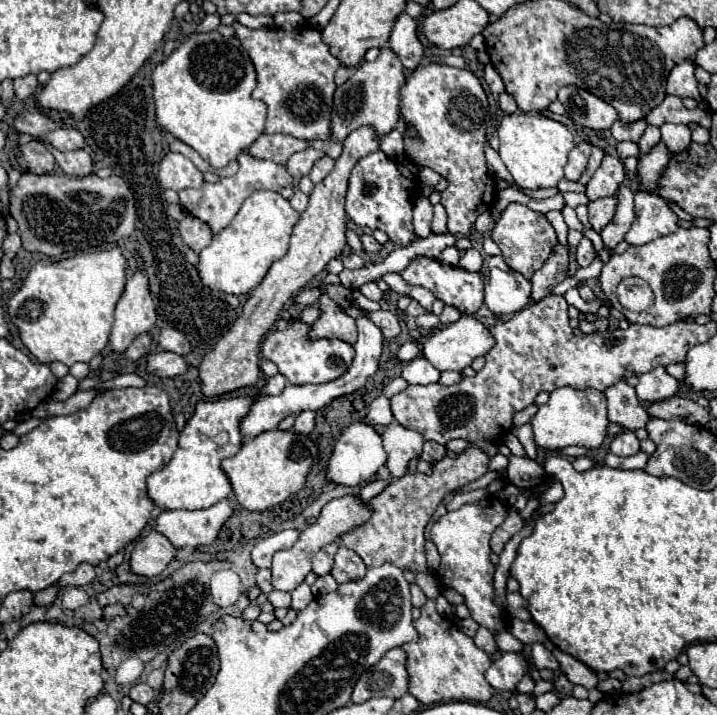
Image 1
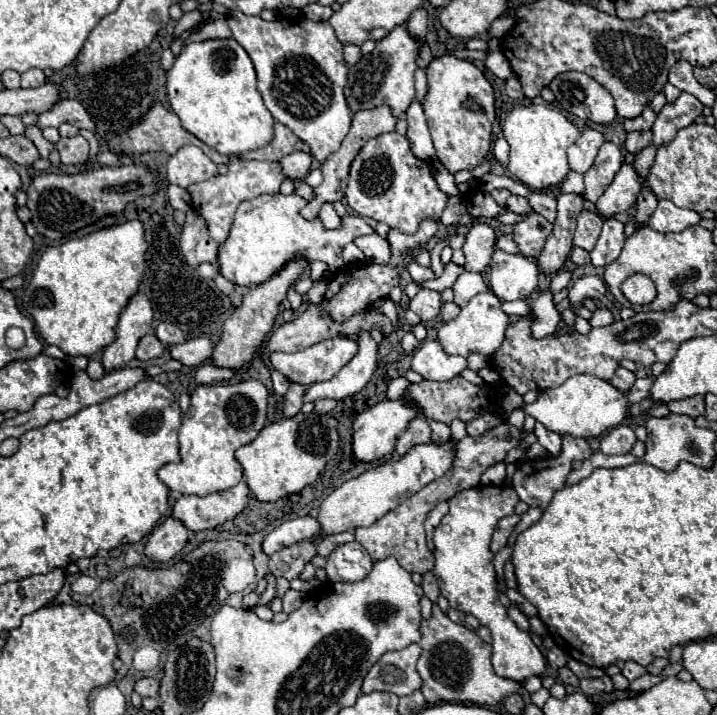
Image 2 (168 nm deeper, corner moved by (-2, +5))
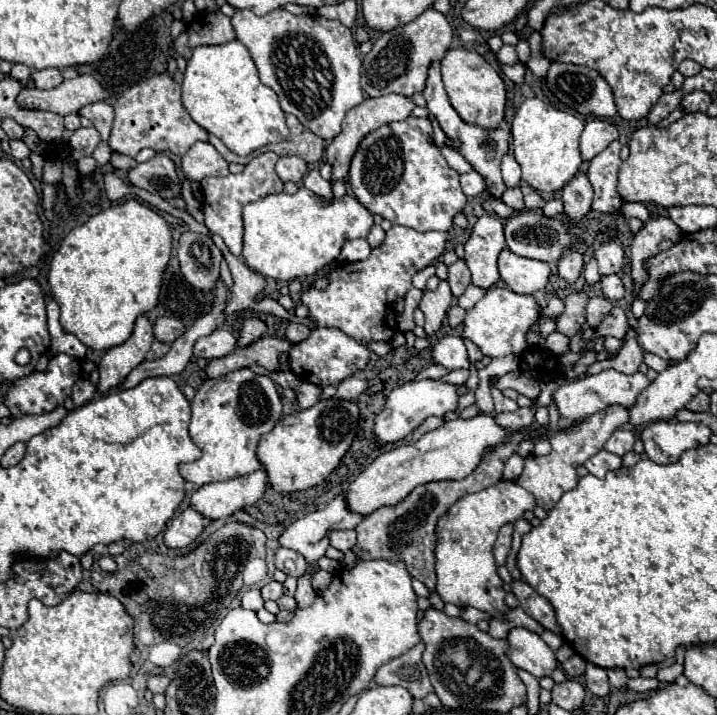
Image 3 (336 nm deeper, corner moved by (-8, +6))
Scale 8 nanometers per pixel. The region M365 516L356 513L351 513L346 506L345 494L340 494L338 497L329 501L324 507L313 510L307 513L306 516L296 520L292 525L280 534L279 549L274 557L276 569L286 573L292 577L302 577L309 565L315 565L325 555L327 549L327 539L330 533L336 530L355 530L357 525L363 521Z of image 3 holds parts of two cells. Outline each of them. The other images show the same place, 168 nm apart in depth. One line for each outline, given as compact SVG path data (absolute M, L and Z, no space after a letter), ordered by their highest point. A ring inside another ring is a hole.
M340 494L338 497L332 499L332 501L329 501L328 504L325 504L324 507L307 513L306 516L288 526L280 534L279 546L291 549L293 552L301 553L309 565L315 565L318 559L325 555L327 539L331 532L336 530L355 530L364 518L365 516L363 515L351 513L348 506L346 506L345 494Z
M281 546L277 550L273 562L277 570L288 576L299 578L309 569L309 564L301 553L293 552L291 549Z

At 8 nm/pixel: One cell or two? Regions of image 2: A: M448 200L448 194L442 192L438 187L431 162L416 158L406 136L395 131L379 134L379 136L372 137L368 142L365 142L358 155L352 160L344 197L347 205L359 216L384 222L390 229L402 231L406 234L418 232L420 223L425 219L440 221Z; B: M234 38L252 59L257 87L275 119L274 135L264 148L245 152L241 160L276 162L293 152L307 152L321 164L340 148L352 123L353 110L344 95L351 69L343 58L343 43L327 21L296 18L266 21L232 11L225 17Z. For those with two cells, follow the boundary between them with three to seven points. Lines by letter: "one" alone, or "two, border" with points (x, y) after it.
A: one
B: two, border (275, 121), (283, 123), (302, 139), (309, 146), (310, 153)

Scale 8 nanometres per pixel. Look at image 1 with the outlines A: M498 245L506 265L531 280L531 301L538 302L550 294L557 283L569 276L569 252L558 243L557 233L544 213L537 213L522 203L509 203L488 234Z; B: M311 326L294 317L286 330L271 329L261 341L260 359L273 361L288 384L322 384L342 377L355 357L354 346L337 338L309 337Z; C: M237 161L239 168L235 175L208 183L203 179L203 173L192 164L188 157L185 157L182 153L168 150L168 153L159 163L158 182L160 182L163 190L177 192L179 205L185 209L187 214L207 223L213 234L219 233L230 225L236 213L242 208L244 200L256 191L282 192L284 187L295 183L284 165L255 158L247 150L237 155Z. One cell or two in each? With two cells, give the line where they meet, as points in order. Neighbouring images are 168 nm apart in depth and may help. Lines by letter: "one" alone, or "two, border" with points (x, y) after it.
A: two, border (559, 244), (531, 276), (531, 279)
B: one
C: two, border (205, 182), (200, 186), (183, 188), (177, 192)

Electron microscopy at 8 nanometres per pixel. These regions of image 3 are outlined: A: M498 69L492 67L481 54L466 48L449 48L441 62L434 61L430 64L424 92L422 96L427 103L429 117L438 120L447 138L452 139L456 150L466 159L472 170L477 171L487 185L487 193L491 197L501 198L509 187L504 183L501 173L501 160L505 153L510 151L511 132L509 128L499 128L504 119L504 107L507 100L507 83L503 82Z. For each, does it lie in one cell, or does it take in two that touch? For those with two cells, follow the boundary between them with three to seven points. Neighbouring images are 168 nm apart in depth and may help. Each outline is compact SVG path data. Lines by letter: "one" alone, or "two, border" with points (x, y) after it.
A: two, border (441, 62), (440, 78), (449, 104), (457, 114), (469, 124), (487, 129), (498, 128)

